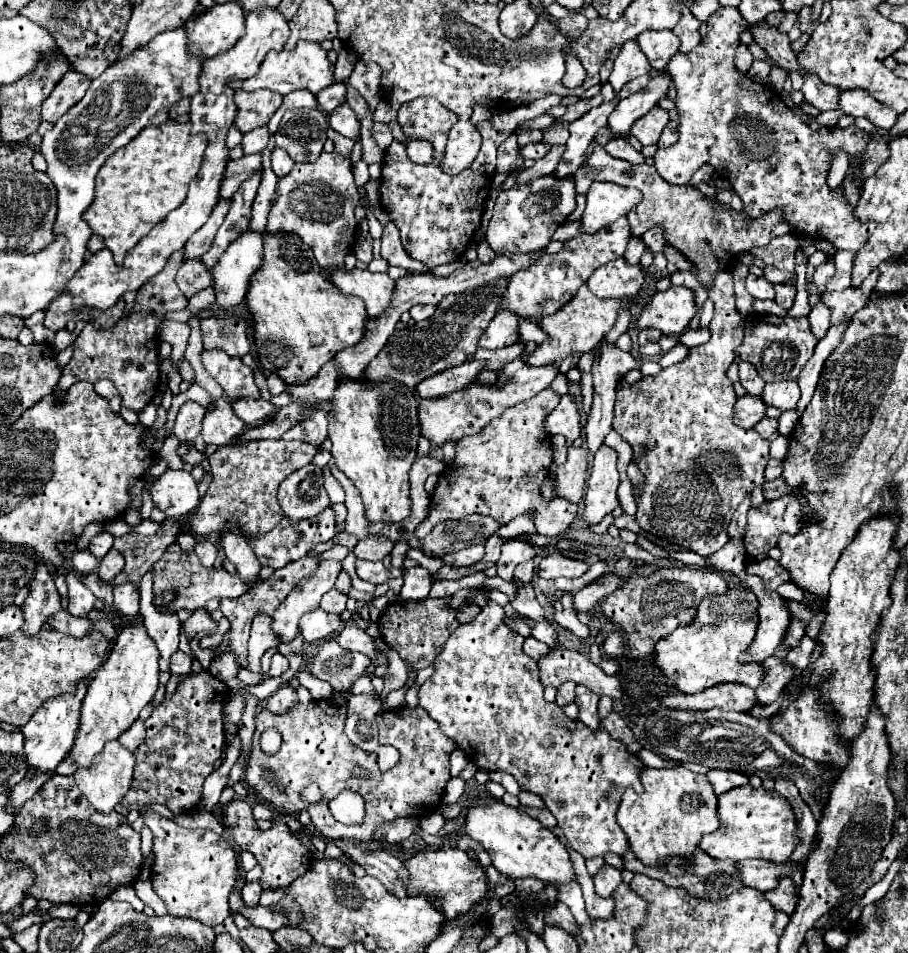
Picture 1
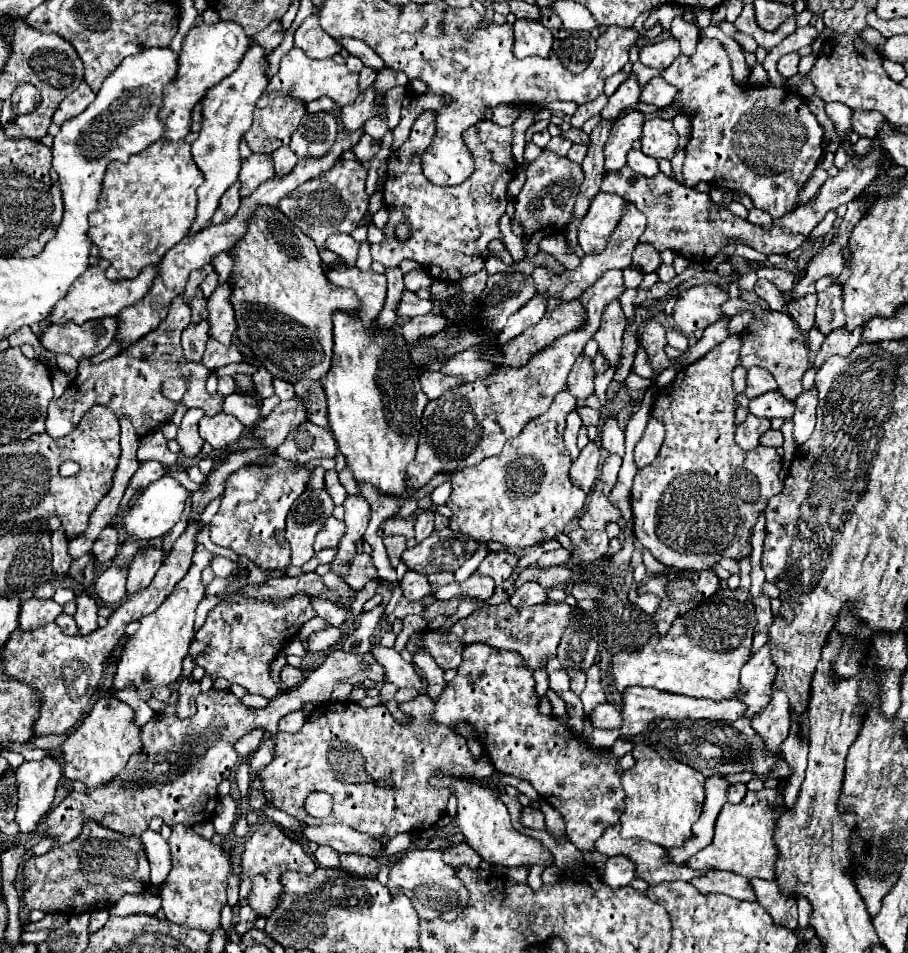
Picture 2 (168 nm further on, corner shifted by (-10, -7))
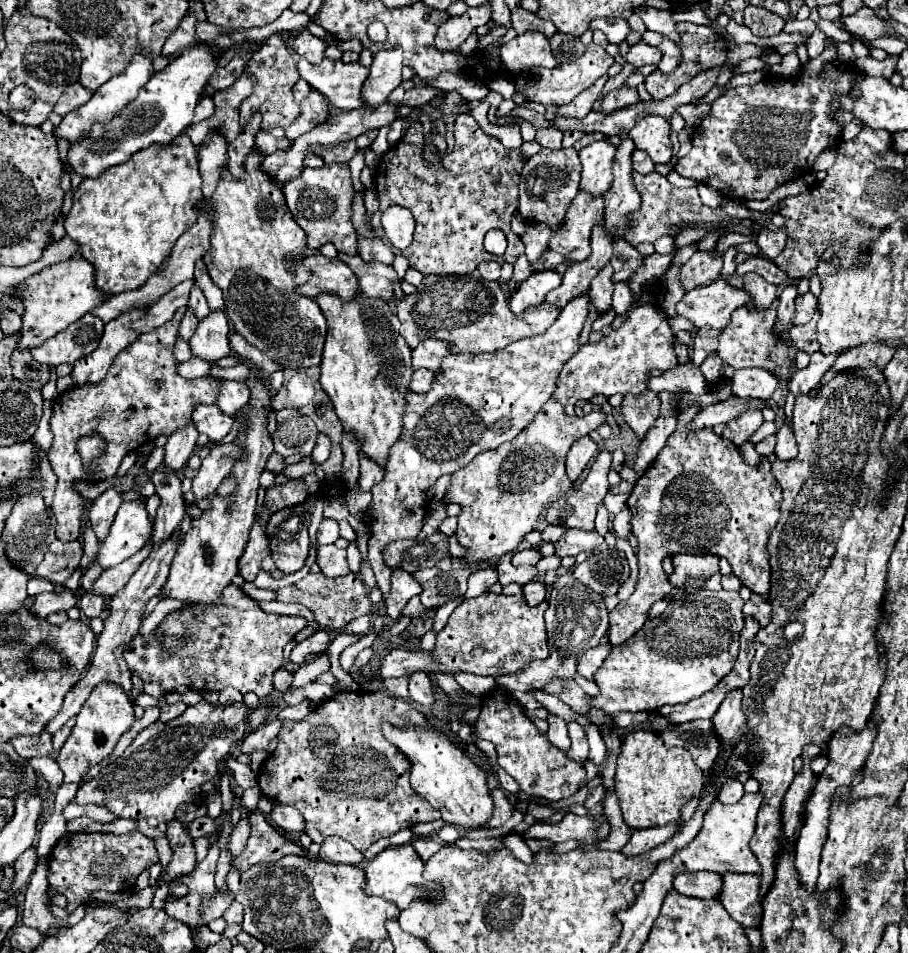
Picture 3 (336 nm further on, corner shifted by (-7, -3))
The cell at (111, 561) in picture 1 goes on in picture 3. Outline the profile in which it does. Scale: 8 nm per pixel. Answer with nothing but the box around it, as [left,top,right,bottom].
[79,592,103,618]

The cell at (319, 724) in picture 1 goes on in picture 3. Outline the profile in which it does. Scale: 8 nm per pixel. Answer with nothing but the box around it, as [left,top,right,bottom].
[259,692,439,852]

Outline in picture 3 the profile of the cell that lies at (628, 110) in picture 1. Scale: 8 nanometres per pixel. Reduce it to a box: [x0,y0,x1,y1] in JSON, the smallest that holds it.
[579,140,615,196]

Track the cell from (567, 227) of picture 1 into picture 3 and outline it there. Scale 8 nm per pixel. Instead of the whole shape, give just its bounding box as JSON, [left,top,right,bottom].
[521,224,551,262]

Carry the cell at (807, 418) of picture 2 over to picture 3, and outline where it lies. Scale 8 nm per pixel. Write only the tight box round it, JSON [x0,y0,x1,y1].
[775,424,797,460]

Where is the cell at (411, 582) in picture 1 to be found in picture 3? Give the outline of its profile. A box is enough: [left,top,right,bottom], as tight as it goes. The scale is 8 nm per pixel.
[385,568,421,620]

